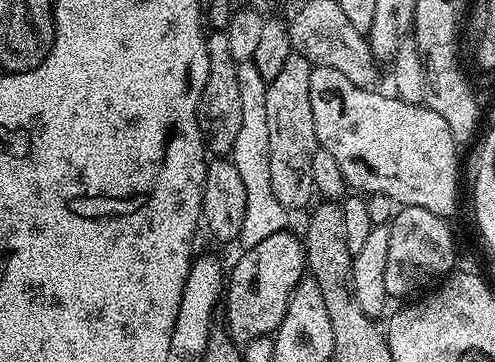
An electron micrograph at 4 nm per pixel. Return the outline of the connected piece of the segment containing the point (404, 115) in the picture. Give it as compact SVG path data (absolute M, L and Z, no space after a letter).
M311 66L308 93L312 97L312 121L316 121L316 137L318 138L319 148L332 153L336 165L340 165L340 173L344 173L344 181L347 188L353 189L358 193L365 193L366 195L387 195L394 199L395 204L428 209L432 213L443 217L450 217L450 214L457 209L459 144L452 137L448 124L444 121L444 117L440 117L440 113L436 113L431 107L425 105L406 103L390 93L381 95L378 89L352 85L352 81L348 81L348 77L344 77L344 73L336 73L336 69L328 69L327 67Z

